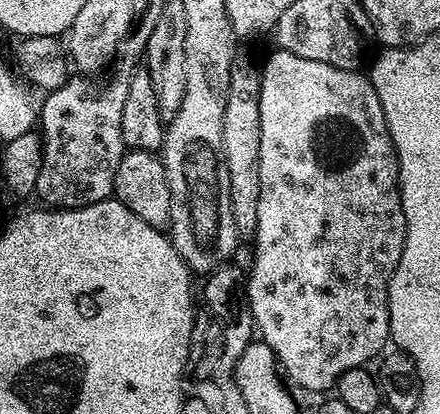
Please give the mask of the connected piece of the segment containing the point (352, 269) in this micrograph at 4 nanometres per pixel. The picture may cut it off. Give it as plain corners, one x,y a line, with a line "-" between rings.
276,49
273,52
260,71
262,149
258,161
258,178
262,181
262,190
258,193
258,223
254,236
256,244
252,247
252,268
246,271
246,307
252,310
252,319
260,330
259,338
270,345
283,374
289,380
292,378
304,391
331,392
342,373
371,364
371,359
375,360
385,350
384,342
387,344
390,339
388,286
406,241
406,217
402,213
400,200
400,172
396,169
396,153
392,150
392,138
382,113
382,101
378,101
378,93
367,74
360,75
359,70
338,69
334,65
326,65
326,61
310,61
310,57
298,57
289,51

